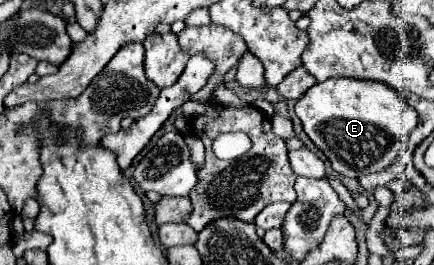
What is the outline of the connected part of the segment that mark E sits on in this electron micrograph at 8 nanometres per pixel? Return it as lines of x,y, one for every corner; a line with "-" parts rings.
332,78
332,80
318,82
312,88
308,88
308,92
304,92
304,96
294,106
294,112
300,118
308,138
326,154
332,168
338,174
348,176
348,178
358,178
362,172
384,170
388,164
392,164
392,160
396,160
400,152
400,140
418,126
416,110
408,106
398,96
398,92
374,80

